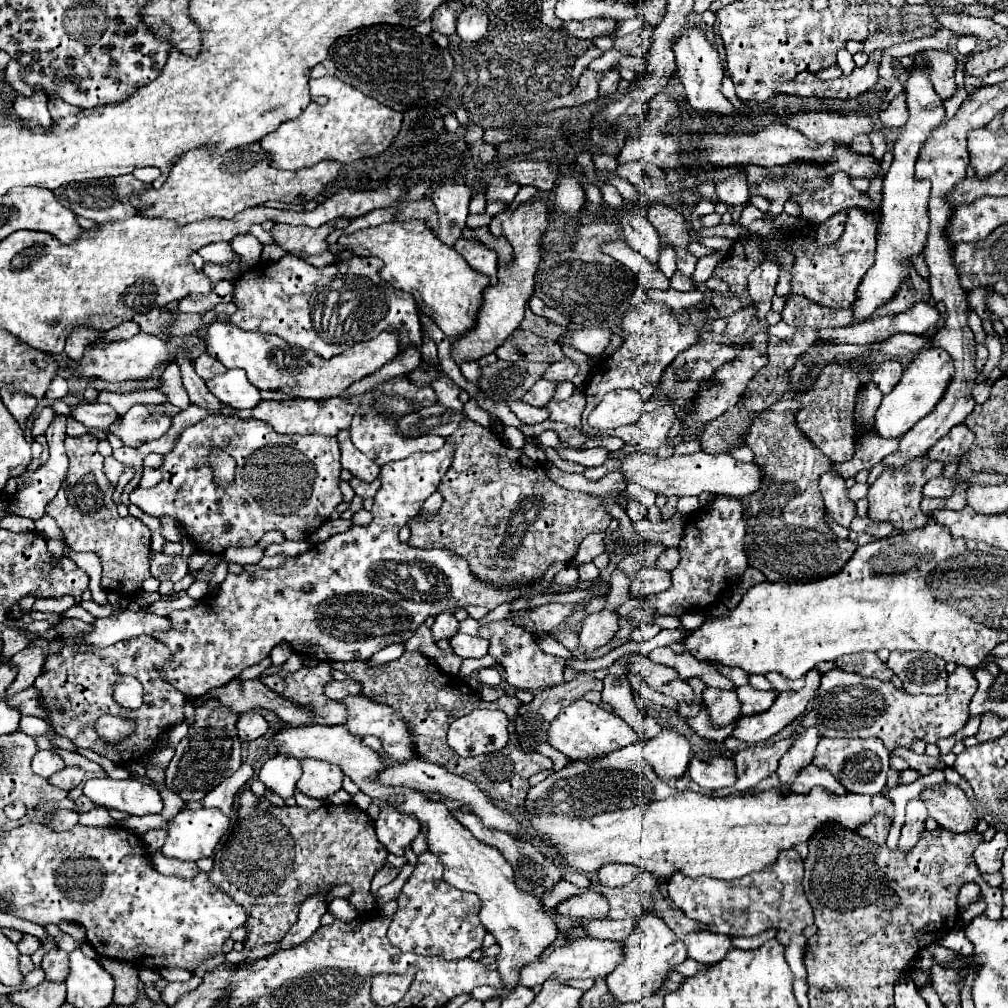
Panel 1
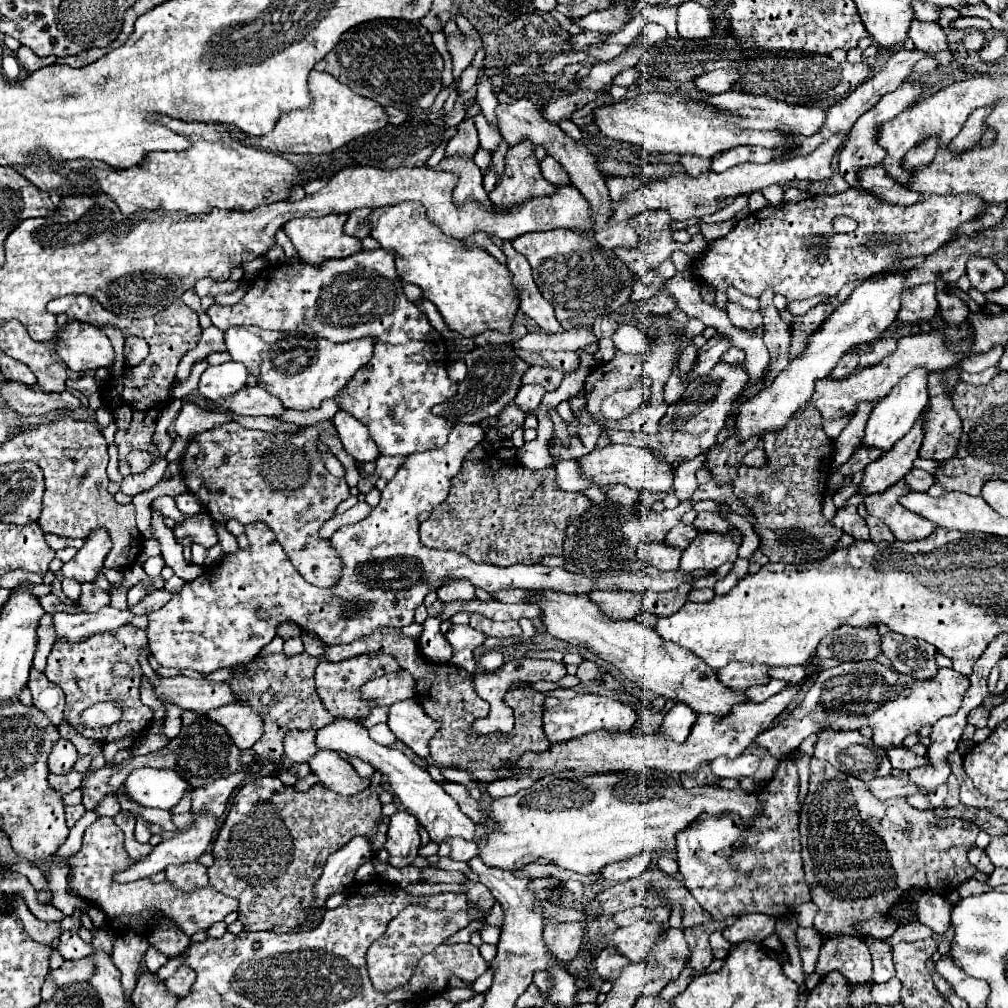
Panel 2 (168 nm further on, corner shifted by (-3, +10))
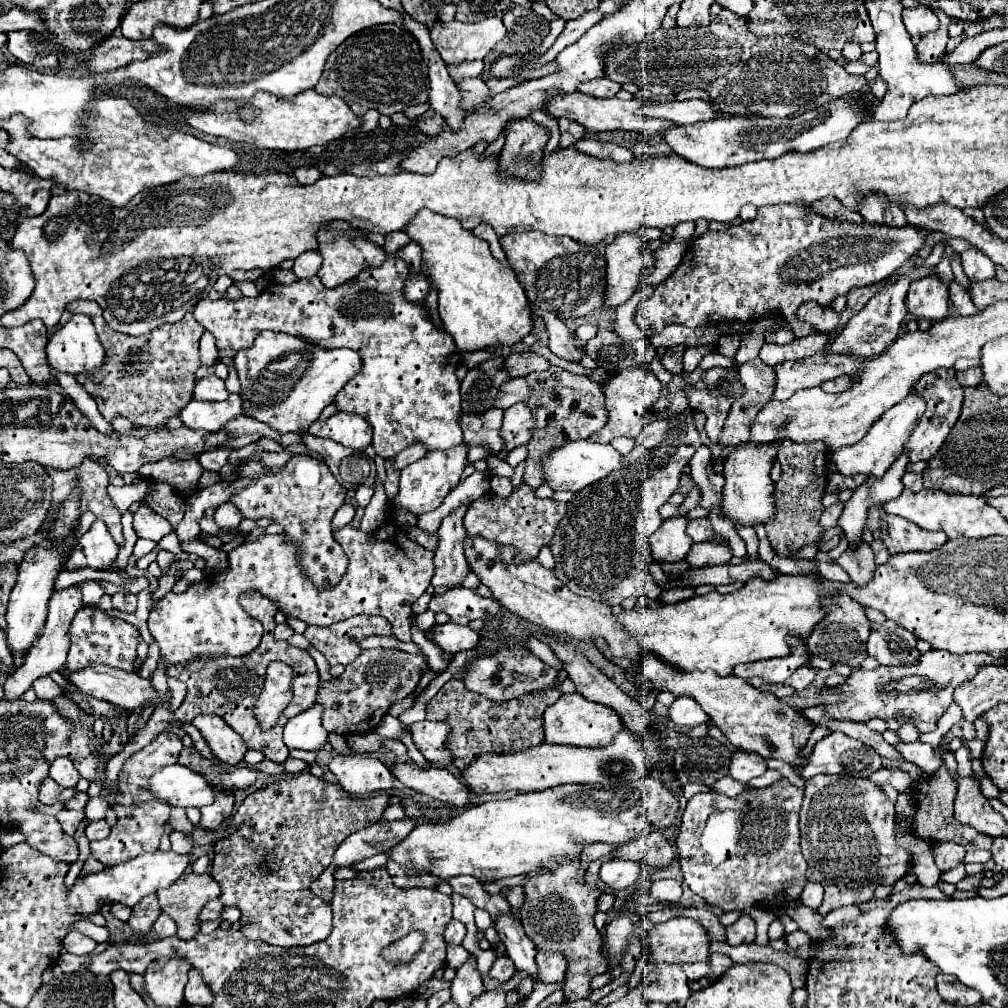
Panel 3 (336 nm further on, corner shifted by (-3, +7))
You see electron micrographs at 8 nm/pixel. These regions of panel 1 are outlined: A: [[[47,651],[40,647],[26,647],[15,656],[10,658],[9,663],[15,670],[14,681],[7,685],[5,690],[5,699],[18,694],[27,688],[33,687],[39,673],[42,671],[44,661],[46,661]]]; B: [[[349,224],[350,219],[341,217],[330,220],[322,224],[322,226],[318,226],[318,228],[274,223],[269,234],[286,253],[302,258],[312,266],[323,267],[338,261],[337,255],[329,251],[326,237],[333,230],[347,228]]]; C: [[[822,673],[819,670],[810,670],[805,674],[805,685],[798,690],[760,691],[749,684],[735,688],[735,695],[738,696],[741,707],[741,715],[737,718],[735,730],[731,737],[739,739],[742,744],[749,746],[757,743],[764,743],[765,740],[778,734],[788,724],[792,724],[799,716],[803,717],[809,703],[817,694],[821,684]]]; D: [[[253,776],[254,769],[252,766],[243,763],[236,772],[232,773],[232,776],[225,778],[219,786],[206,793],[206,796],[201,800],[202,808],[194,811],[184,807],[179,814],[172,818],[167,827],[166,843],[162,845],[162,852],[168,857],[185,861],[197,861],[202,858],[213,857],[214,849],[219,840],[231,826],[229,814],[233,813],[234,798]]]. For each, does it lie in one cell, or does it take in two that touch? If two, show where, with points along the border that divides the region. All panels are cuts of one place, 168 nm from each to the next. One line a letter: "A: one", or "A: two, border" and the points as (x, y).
A: one
B: one
C: two, border (777, 692), (773, 702), (761, 713), (740, 715)
D: two, border (202, 807), (217, 807), (228, 815)

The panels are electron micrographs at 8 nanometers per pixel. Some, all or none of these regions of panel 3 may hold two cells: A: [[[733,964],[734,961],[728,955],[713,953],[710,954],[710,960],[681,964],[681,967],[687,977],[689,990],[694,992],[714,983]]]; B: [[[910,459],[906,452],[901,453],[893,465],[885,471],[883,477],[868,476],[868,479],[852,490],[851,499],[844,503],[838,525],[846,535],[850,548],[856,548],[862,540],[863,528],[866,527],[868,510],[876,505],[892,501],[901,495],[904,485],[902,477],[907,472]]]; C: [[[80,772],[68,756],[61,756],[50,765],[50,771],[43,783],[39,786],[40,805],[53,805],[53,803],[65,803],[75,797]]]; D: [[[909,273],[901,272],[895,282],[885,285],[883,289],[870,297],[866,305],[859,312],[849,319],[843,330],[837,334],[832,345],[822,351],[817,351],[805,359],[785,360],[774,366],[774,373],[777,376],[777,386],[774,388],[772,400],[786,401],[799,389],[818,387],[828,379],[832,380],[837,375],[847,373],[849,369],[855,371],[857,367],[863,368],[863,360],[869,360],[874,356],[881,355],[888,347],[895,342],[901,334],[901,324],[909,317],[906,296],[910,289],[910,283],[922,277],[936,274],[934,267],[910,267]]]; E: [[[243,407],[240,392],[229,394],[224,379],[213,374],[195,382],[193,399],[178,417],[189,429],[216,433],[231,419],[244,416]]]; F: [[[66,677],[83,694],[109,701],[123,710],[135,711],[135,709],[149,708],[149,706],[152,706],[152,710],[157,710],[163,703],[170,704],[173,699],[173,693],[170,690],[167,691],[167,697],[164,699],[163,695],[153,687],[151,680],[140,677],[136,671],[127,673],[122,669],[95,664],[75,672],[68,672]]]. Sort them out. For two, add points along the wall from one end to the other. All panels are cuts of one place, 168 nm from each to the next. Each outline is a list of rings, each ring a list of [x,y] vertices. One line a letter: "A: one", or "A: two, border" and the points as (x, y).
A: two, border (710, 960), (708, 972), (704, 976), (688, 981)
B: one
C: two, border (47, 776), (50, 776), (65, 787), (75, 788)
D: two, border (827, 350), (833, 354), (851, 354), (860, 356), (863, 359)
E: two, border (229, 396), (217, 401), (193, 399)
F: one

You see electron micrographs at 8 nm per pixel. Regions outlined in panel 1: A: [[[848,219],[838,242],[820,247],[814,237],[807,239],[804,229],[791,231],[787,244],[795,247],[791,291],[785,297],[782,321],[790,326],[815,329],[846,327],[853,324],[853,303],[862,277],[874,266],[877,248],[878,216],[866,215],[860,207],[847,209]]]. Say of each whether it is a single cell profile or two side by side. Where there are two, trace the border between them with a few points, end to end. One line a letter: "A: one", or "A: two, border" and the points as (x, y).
A: two, border (791, 291), (801, 293), (816, 303), (829, 307), (851, 306)

